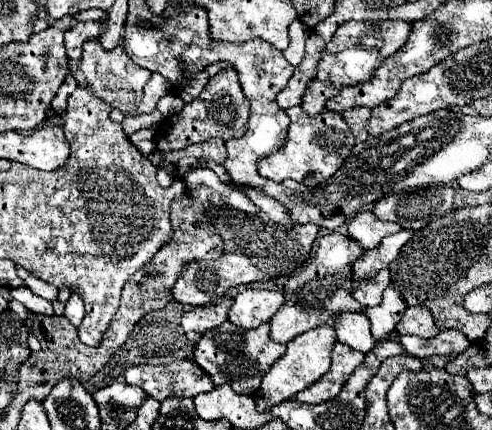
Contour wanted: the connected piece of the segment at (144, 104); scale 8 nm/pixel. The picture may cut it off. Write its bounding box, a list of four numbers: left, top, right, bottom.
[139,72,171,114]

